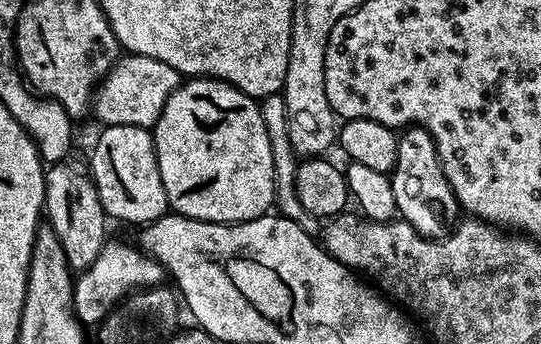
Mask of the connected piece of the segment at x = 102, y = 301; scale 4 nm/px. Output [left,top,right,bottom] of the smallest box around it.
[72,242,165,324]

